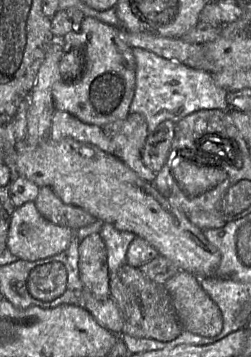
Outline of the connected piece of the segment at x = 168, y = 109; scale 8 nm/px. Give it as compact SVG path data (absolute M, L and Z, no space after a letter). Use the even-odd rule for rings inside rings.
M132 48L132 52L136 63L136 74L135 91L130 111L144 117L149 134L153 133L163 121L169 120L177 123L185 116L198 110L228 110L227 90L217 86L208 72L160 57L142 48Z

